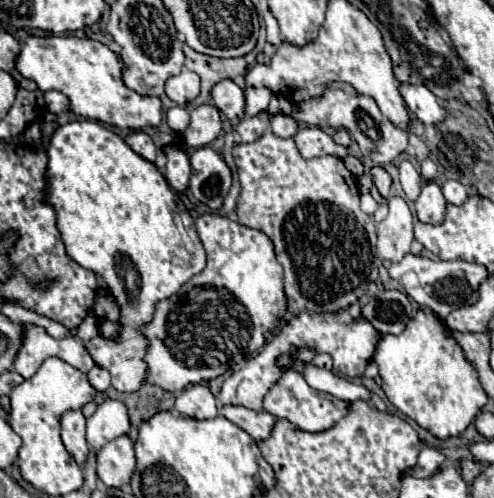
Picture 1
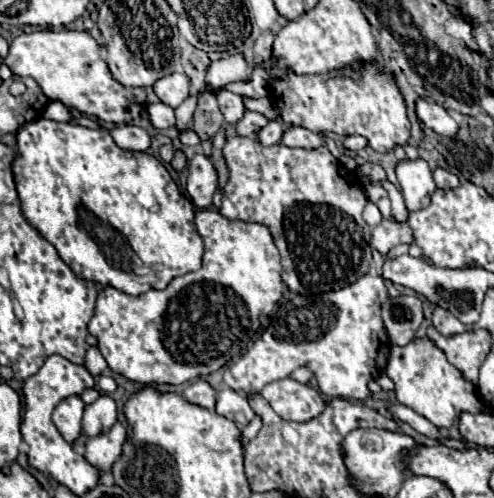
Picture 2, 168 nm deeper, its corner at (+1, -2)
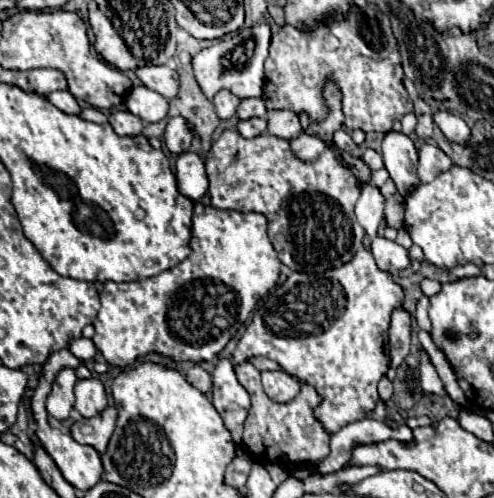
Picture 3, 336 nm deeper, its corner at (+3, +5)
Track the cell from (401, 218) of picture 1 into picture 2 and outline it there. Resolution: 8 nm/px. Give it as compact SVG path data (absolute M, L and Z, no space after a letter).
M388 218L388 220L382 220L372 230L372 246L382 256L386 256L398 244L412 244L412 242L414 242L414 232L408 226L408 222L396 222Z

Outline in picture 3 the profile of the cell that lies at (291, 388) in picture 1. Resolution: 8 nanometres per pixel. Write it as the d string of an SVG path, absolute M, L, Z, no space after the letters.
M262 371L262 387L272 401L286 403L300 391L300 381L284 371Z

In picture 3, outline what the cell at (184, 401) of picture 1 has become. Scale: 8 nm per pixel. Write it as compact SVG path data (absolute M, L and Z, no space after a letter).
M200 365L190 367L190 369L186 371L186 377L188 377L188 381L190 381L196 389L200 389L202 393L208 393L208 391L212 389L212 377L210 377L210 373L208 373L204 367L200 367Z

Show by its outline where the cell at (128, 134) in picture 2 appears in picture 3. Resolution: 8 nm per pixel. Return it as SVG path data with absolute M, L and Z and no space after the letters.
M114 111L110 113L108 121L118 135L136 135L136 133L142 133L142 127L144 127L142 121L128 111Z

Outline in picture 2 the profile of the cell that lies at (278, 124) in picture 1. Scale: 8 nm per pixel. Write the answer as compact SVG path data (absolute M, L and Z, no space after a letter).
M268 122L266 128L262 128L262 132L256 134L256 138L266 144L266 146L272 146L272 144L278 144L282 140L282 134L284 134L284 126L280 122Z

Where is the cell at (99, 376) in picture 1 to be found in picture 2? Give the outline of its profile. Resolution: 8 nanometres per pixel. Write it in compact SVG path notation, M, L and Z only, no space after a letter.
M90 348L88 352L86 352L86 370L94 376L94 378L98 378L98 376L102 376L104 374L104 370L108 368L108 364L106 364L106 360L104 360L104 356L100 354L100 350L98 348Z

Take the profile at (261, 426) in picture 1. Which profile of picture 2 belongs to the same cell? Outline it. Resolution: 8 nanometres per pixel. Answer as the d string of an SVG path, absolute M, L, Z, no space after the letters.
M224 388L218 392L216 400L216 412L228 420L236 418L235 416L244 416L246 422L250 422L256 414L252 406L248 404L246 396L238 396L238 392L230 392L230 388Z

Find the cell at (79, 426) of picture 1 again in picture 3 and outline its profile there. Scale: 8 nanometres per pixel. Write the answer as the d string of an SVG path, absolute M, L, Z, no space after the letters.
M64 367L58 371L58 375L54 377L52 389L48 393L46 399L46 409L50 415L54 415L56 419L66 419L70 409L74 407L74 385L76 385L78 377L74 373L74 369Z

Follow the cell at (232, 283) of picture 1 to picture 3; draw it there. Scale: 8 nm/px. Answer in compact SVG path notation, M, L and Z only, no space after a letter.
M194 203L192 237L188 243L190 255L172 269L156 277L136 283L104 283L100 293L100 311L94 319L94 345L110 365L124 367L140 355L162 353L174 361L212 361L224 345L246 323L256 301L268 293L278 281L280 259L266 233L266 217L262 213L240 213L214 209L204 203Z

